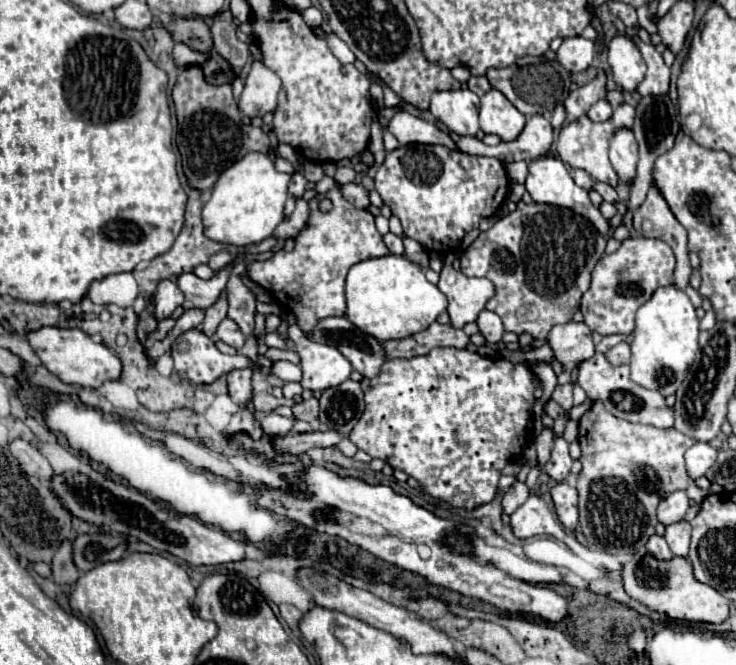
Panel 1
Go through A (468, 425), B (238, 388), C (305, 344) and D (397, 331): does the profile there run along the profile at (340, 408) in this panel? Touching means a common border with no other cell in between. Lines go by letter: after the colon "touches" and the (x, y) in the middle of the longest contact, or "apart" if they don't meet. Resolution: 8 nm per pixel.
A: touches (363, 409)
B: apart
C: touches (337, 385)
D: apart

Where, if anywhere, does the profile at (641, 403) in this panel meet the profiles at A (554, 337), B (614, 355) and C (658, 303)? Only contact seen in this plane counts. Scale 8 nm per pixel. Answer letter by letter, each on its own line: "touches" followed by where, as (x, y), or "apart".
A: touches (587, 358)
B: touches (611, 362)
C: touches (642, 386)

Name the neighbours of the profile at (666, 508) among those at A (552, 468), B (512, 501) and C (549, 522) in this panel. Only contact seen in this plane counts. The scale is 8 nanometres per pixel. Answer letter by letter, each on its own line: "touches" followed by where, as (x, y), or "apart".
A: apart
B: apart
C: apart

